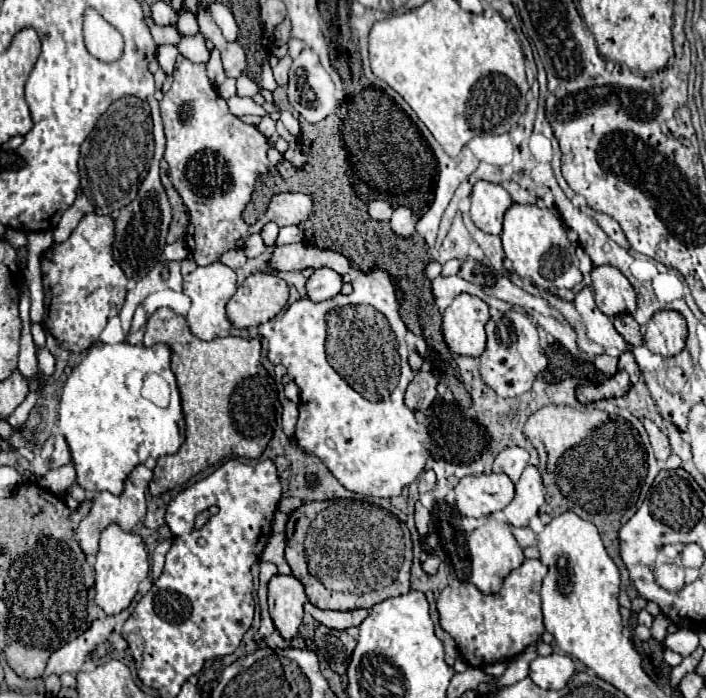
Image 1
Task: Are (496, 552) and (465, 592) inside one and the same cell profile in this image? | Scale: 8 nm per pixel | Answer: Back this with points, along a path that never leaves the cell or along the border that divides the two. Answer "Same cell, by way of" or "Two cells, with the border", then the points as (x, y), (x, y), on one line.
Two cells, with the border (470, 581), (483, 594), (498, 594), (501, 591), (505, 578), (513, 570), (519, 568), (526, 559)

